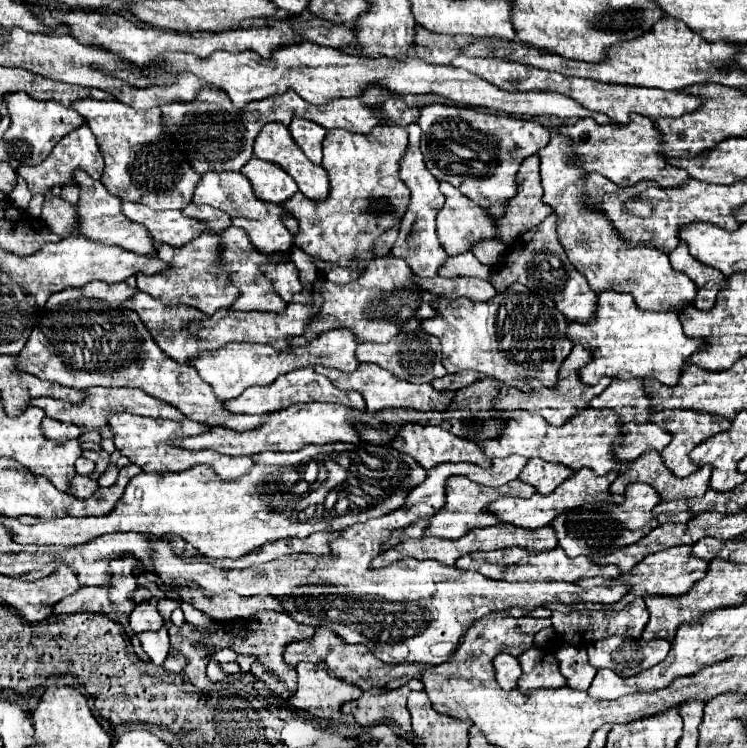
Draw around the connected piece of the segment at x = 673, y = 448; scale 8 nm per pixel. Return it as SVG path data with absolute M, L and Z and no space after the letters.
M669 409L669 411L661 411L661 413L653 413L651 423L663 427L667 433L673 435L671 443L661 451L661 459L667 465L667 469L677 477L687 477L699 469L697 465L693 465L689 461L689 451L693 447L697 447L701 441L707 441L715 433L727 431L731 425L727 419L723 419L719 415L709 415L709 413L699 413L699 411L683 411L683 409Z

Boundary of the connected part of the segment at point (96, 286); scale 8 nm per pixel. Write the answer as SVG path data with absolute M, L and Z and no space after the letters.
M91 281L85 287L79 289L65 289L49 297L45 303L45 309L41 311L41 321L31 331L27 345L19 353L19 371L37 375L39 379L55 381L59 385L75 387L75 389L87 389L93 385L99 387L137 387L145 391L151 397L157 397L159 401L165 401L173 407L177 407L185 417L205 423L209 427L227 427L235 431L249 431L255 429L265 415L235 415L223 409L221 401L213 395L213 389L197 375L197 371L191 365L181 365L173 359L169 359L159 345L153 341L145 325L139 321L135 311L129 311L117 303L123 303L133 297L137 289L129 287L127 283L103 283L103 281Z

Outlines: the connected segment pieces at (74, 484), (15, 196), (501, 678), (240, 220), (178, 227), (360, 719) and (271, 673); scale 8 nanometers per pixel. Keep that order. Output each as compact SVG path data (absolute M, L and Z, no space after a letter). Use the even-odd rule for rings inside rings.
M75 475L71 479L71 489L67 489L67 495L75 497L75 499L87 499L97 491L97 483L93 483L89 477L83 475Z
M17 177L17 185L15 185L13 193L9 195L9 199L17 207L27 207L27 203L31 201L31 191L27 189L27 183L21 177Z
M499 653L495 659L493 659L493 667L497 671L497 681L499 685L505 689L505 691L511 691L515 689L517 681L519 681L519 675L521 675L521 665L517 661L517 657L509 655L509 653Z
M205 173L201 175L199 185L195 187L193 199L195 205L211 205L215 209L225 211L233 225L239 229L245 229L251 237L251 245L259 249L261 253L289 253L293 247L293 235L283 225L283 217L287 215L281 205L259 201L253 195L253 189L241 173Z
M123 203L123 215L147 229L147 233L171 247L183 247L205 231L203 221L185 217L181 211L153 211L141 203Z
M417 679L410 680L395 691L385 691L379 695L363 693L357 701L349 701L341 711L345 715L353 715L355 721L363 727L387 723L397 725L403 731L411 731L411 717L407 711L407 697L412 691L422 691L424 685Z
M263 611L263 613L255 613L255 617L249 619L237 619L237 621L225 621L225 623L215 623L211 629L205 627L195 627L191 623L183 623L181 627L171 625L169 629L169 637L171 637L171 647L181 651L183 655L187 655L187 667L185 667L185 675L187 679L203 693L207 693L213 687L213 681L207 679L205 669L207 663L211 659L211 655L215 655L217 651L221 651L223 647L233 649L239 655L253 655L255 663L251 665L251 673L267 683L267 687L283 701L287 701L291 697L291 693L295 691L295 681L297 681L297 671L287 669L285 661L283 661L283 649L285 645L289 645L291 641L299 641L299 639L309 639L315 633L315 627L307 627L307 625L299 625L295 623L289 615L285 613L275 613L275 611ZM197 645L211 645L213 649L199 649Z

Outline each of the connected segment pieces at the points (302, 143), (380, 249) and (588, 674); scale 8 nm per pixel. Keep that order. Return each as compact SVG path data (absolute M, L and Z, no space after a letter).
M295 117L289 125L289 133L295 139L295 143L301 147L301 151L305 153L305 157L319 165L321 163L321 143L325 139L327 129L323 129L321 125L315 125L313 121L307 119L299 119Z
M395 225L395 229L389 229L387 233L383 233L383 237L379 237L379 241L375 241L375 257L377 255L379 257L387 255L393 249L393 245L395 245L397 235L399 235L399 225Z
M563 645L559 647L555 657L559 661L559 669L563 677L567 679L567 685L571 689L587 691L597 669L591 667L591 663L587 661L586 649L575 645Z

